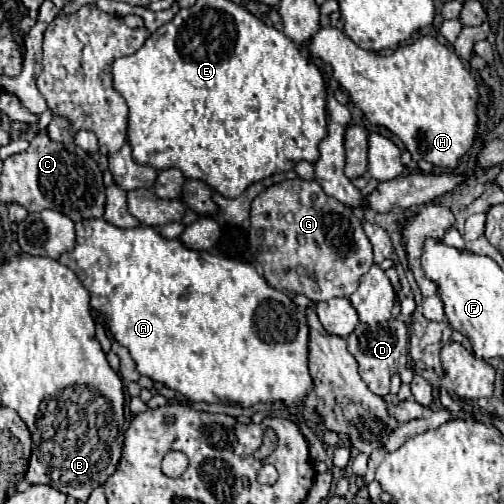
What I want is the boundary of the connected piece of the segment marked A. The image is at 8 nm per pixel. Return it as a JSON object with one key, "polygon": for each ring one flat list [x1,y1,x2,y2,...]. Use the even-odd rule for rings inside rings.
{"polygon":[[83,219,75,223,75,247,73,251,67,251,59,257,63,265,73,269,77,277,81,277,81,283,85,289,91,293,91,309,97,311,109,329,109,333,115,337,117,343,129,349,131,359,137,365,137,371,155,383,163,383,169,389,175,389,177,393,185,395,191,401,205,401,205,403,237,403,241,407,251,407,253,403,259,401,285,401,287,405,299,403,305,399,307,391,313,387,313,381,309,377,307,369,307,323,305,323,305,313,303,309,295,309,295,303,279,289,273,289,253,265,221,257,221,255,211,255,209,251,193,251,185,247,179,239,165,239,159,235,155,227,133,227,133,229,119,229,111,225,105,219]]}

